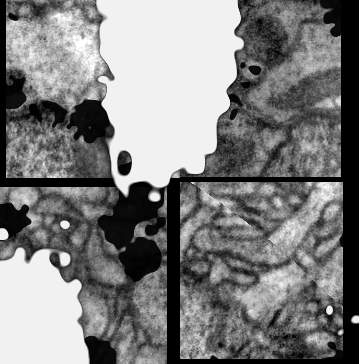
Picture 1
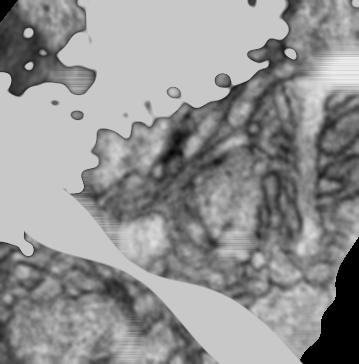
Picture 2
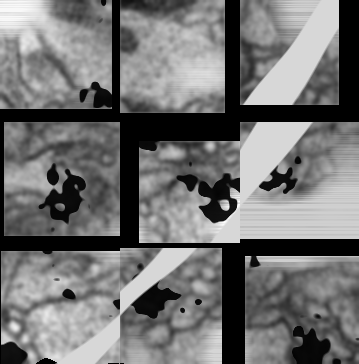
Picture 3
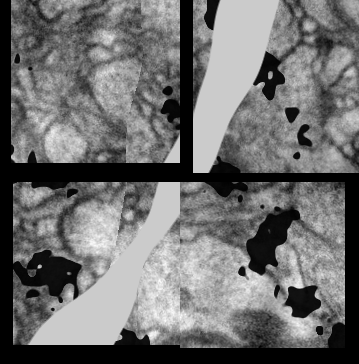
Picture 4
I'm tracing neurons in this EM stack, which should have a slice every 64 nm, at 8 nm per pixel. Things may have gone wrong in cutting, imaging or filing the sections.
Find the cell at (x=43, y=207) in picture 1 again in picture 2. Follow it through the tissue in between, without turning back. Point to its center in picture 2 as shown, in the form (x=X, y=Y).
(x=258, y=286)

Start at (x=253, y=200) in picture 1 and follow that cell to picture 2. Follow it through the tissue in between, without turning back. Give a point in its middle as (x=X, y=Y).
(x=339, y=171)

